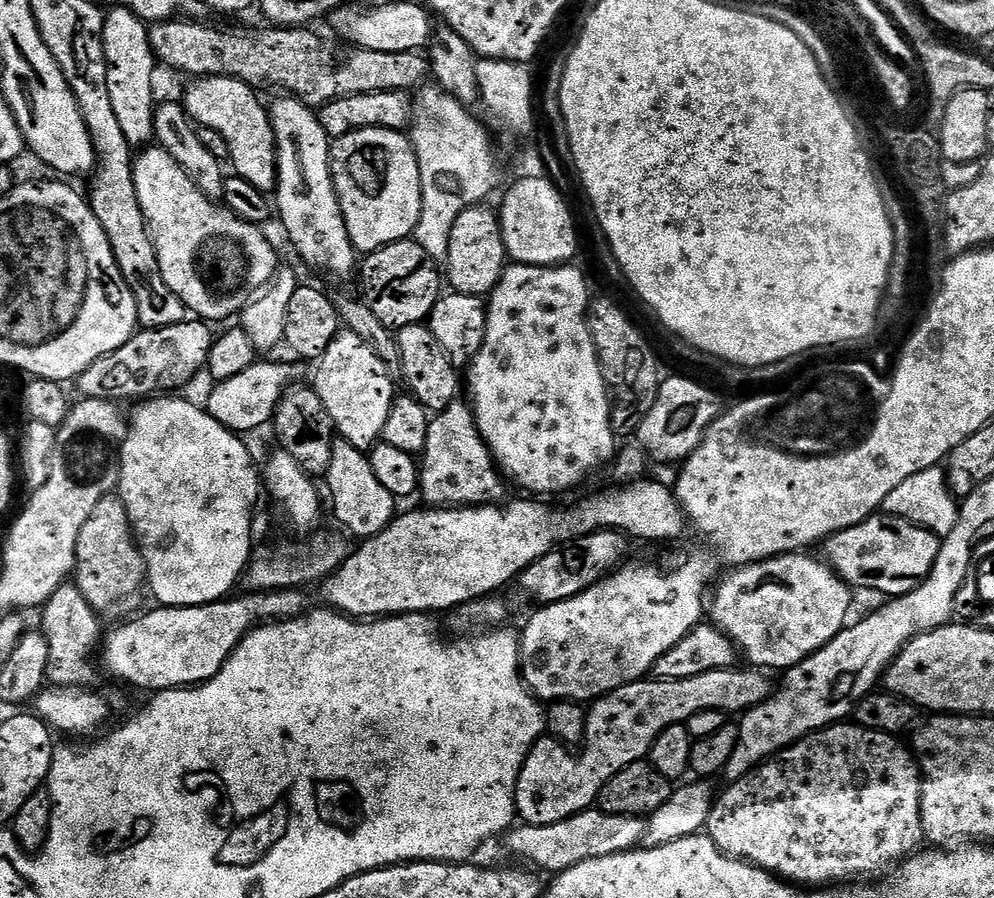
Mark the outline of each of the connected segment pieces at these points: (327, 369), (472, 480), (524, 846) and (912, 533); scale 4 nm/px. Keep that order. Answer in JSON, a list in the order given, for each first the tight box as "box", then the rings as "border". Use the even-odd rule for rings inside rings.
[{"box":[314,330,398,450],"border":[[[341,330],[330,342],[326,354],[322,354],[316,368],[314,387],[326,414],[330,414],[332,425],[336,427],[339,439],[350,442],[361,450],[371,450],[384,435],[386,417],[390,406],[398,395],[394,378],[386,370],[386,362],[358,338],[358,334]]]},{"box":[419,403,507,507],"border":[[[454,403],[431,417],[432,425],[420,460],[419,486],[421,498],[431,507],[479,507],[507,499],[507,483],[476,425],[476,416],[463,403]]]},{"box":[503,806,645,874],"border":[[[593,806],[587,812],[579,812],[550,826],[521,823],[513,827],[503,840],[514,855],[537,864],[532,866],[559,874],[570,870],[570,866],[578,866],[580,862],[590,862],[590,858],[606,858],[610,854],[630,852],[641,847],[644,843],[644,826],[645,821],[639,816],[606,814]]]},{"box":[822,514,941,598],"border":[[[877,514],[858,522],[858,526],[850,526],[829,536],[823,541],[822,549],[824,548],[826,563],[846,581],[849,588],[869,588],[872,592],[881,592],[884,598],[895,598],[913,592],[917,584],[928,578],[940,554],[940,541],[941,537],[922,526],[914,526],[902,518]]]}]

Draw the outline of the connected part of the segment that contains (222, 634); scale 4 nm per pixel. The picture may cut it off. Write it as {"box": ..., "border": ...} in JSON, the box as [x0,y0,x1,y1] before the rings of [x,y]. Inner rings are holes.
{"box":[102,590,309,694],"border":[[[256,590],[237,600],[225,598],[212,604],[185,608],[153,607],[153,612],[116,628],[102,642],[102,668],[116,680],[141,688],[147,694],[171,688],[204,684],[230,659],[232,652],[253,628],[277,620],[293,620],[309,611],[304,590]],[[104,656],[104,660],[103,660]]]}

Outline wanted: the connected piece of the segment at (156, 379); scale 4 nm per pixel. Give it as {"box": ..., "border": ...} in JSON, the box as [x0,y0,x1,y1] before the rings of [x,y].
{"box":[74,318,214,402],"border":[[[188,318],[183,324],[137,331],[126,346],[100,356],[98,362],[94,362],[78,377],[74,387],[85,400],[109,402],[121,402],[131,396],[164,394],[167,388],[180,388],[190,383],[199,372],[205,371],[208,351],[214,343],[214,332],[208,328],[211,327],[199,318]]]}

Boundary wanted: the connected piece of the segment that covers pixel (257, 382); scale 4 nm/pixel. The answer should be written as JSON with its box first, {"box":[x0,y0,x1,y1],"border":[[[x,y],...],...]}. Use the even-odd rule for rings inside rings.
{"box":[207,358,304,434],"border":[[[264,358],[242,370],[242,374],[234,374],[234,378],[219,381],[215,385],[216,389],[208,396],[207,412],[215,420],[222,422],[222,426],[237,434],[252,432],[255,428],[262,427],[267,420],[269,423],[276,415],[280,399],[299,381],[296,379],[304,372],[303,363],[292,363],[296,364],[275,364],[272,358]]]}

